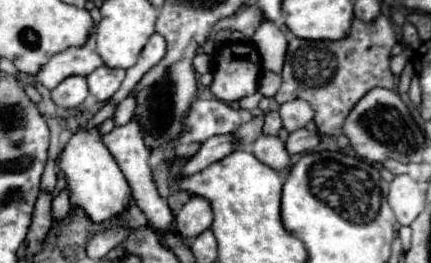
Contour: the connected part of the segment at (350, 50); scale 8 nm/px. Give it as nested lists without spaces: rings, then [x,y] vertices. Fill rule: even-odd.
[[[380,16],[372,24],[362,20],[352,22],[352,30],[344,40],[338,42],[312,42],[294,38],[288,46],[282,88],[276,94],[280,104],[292,98],[306,100],[316,112],[316,126],[320,134],[340,136],[342,122],[354,104],[372,88],[396,88],[396,78],[390,72],[392,46],[398,42],[396,32],[386,16]]]

